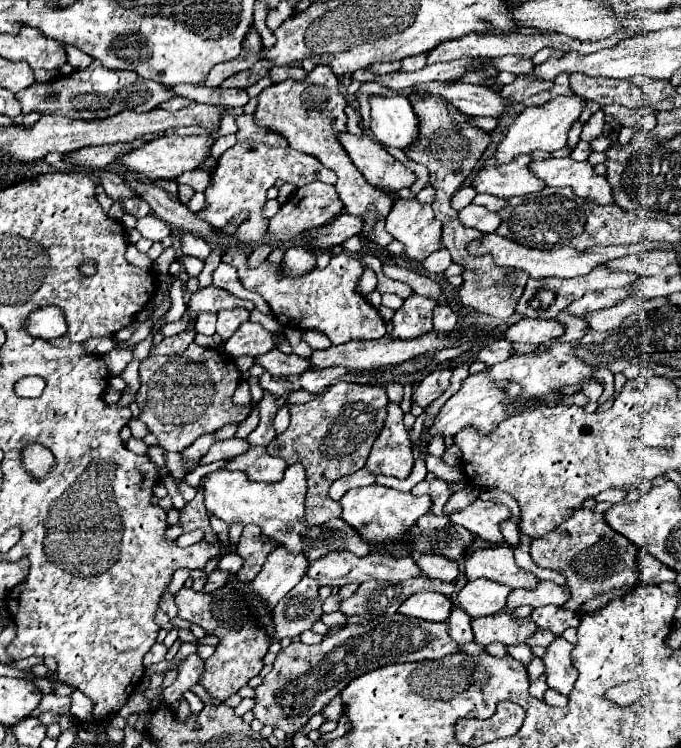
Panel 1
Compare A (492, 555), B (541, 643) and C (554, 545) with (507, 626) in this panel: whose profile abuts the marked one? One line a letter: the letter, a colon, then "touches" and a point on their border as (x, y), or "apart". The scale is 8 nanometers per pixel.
A: apart
B: touches (530, 635)
C: apart

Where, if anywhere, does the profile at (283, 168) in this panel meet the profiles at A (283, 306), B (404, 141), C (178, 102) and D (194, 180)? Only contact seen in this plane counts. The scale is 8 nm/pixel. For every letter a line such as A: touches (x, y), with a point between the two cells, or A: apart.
A: touches (244, 243)
B: apart
C: apart
D: touches (210, 182)

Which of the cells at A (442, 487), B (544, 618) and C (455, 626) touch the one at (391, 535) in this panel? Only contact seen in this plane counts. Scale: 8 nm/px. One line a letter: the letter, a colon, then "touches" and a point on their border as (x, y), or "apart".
A: touches (425, 494)
B: apart
C: apart

